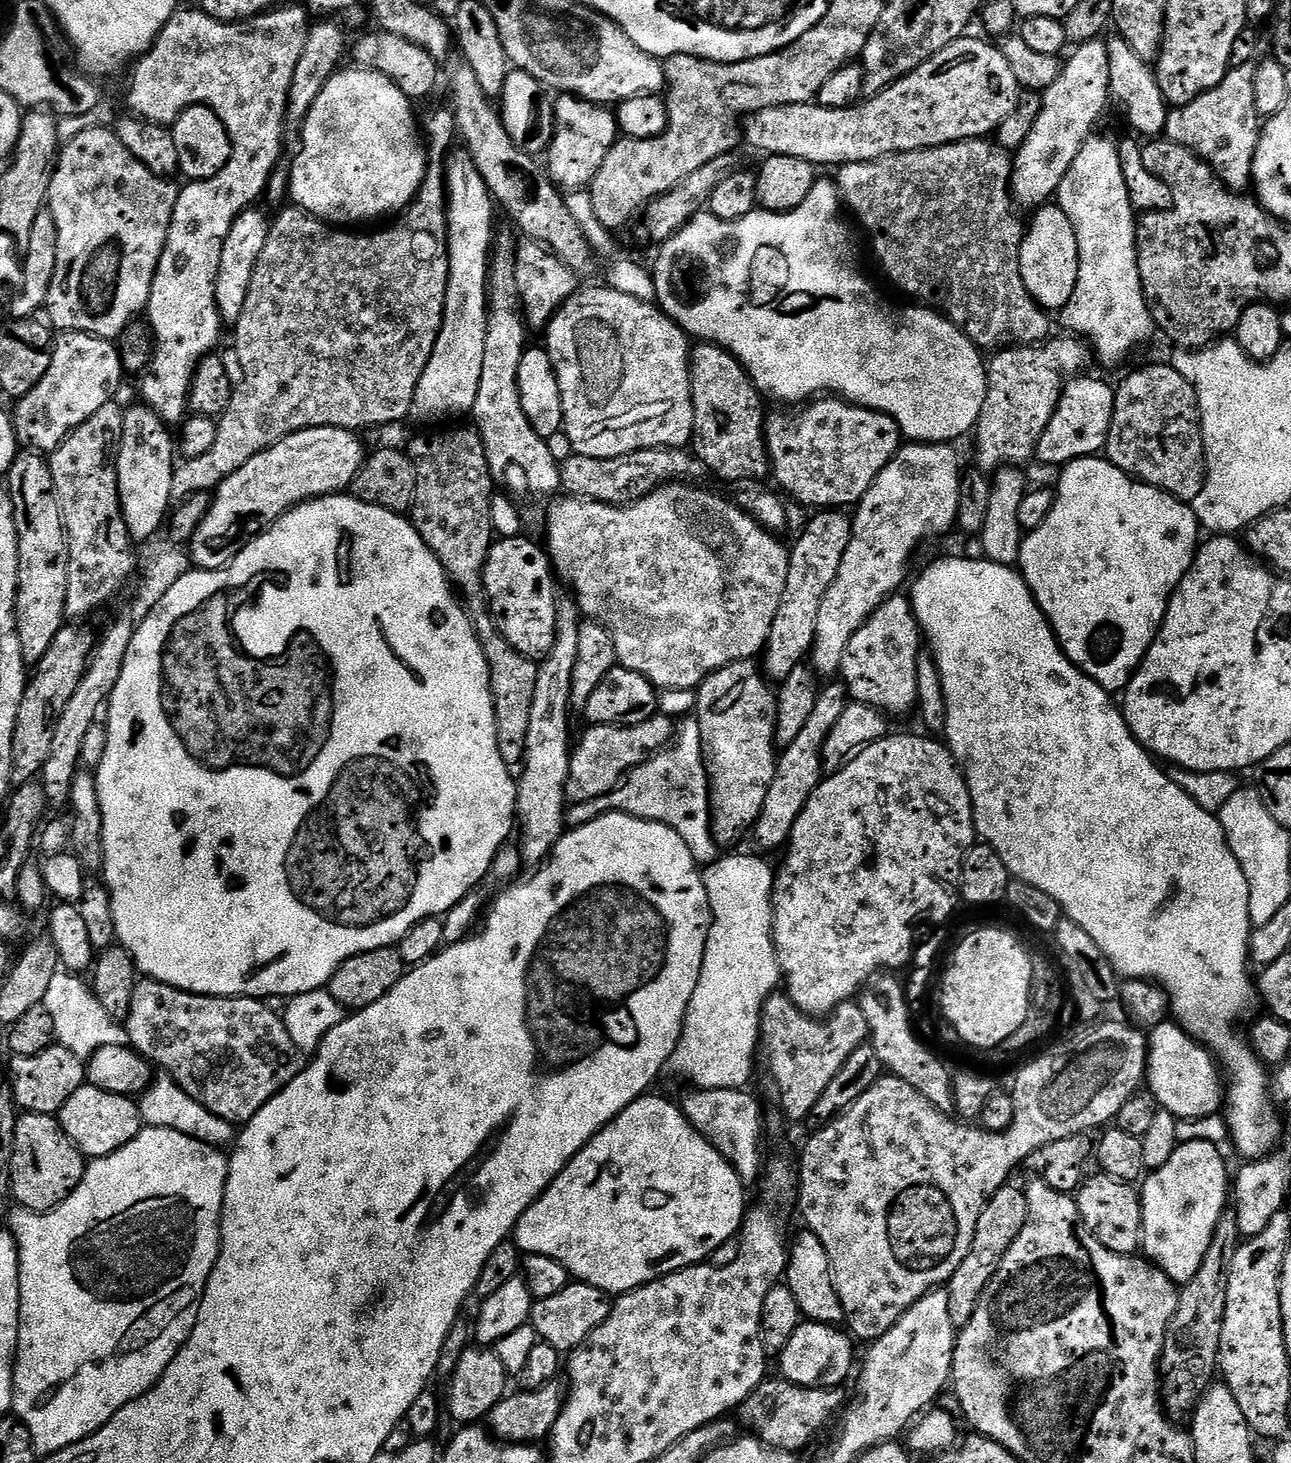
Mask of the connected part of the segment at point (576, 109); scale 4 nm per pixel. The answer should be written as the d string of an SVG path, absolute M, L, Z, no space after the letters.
M560 98L556 104L556 120L560 125L548 148L546 171L561 189L587 189L618 139L616 117L607 107L581 102L576 98Z

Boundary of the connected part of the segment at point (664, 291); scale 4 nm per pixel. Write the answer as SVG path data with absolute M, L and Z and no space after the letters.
M824 178L817 179L816 185L806 196L806 202L793 212L765 212L757 210L738 220L722 220L705 210L698 213L678 234L665 240L659 249L654 275L656 278L656 298L664 313L680 325L689 337L700 342L718 344L740 359L748 377L756 389L765 397L773 396L784 406L800 406L821 394L835 394L850 404L858 404L872 412L881 412L898 422L901 433L908 432L953 432L964 436L975 429L980 421L982 406L988 394L988 370L985 353L974 340L947 316L932 306L912 306L916 308L895 308L888 300L880 297L880 292L856 269L856 248L852 245L852 232L846 221L840 217L842 197L839 187Z

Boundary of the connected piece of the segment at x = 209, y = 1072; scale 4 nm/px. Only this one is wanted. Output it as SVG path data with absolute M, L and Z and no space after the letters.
M141 979L134 990L134 998L130 1002L130 1014L126 1021L126 1040L144 1060L151 1062L156 1068L160 1067L164 1071L161 1073L166 1074L167 1079L175 1082L186 1094L190 1094L194 1102L206 1106L210 1114L218 1114L218 1118L230 1122L233 1126L247 1124L250 1118L254 1118L254 1114L258 1114L258 1110L262 1110L266 1102L270 1102L270 1098L277 1096L302 1070L302 1053L294 1046L294 1038L290 1038L290 1030L286 1030L283 1015L266 1010L262 999L254 996L199 996L197 992L183 992L180 988L157 980Z

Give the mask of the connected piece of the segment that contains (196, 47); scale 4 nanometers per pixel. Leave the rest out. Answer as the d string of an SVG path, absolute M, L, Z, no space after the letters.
M281 6L243 22L215 20L199 10L187 11L176 11L157 34L152 49L135 61L131 69L132 85L128 88L131 115L149 120L151 124L171 126L188 108L205 104L218 114L232 143L228 165L221 172L214 174L214 178L192 182L187 185L189 188L179 189L166 246L158 262L146 309L146 318L154 335L154 353L150 367L142 376L144 381L140 384L139 399L153 408L169 426L179 425L189 415L189 396L199 364L204 357L217 351L222 321L216 301L216 283L218 266L222 262L222 246L226 246L226 238L237 218L249 211L259 196L261 199L267 193L272 173L281 163L290 84L294 79L294 69L298 67L298 58L302 55L302 46L306 46L308 41L310 27L310 13L303 6Z

